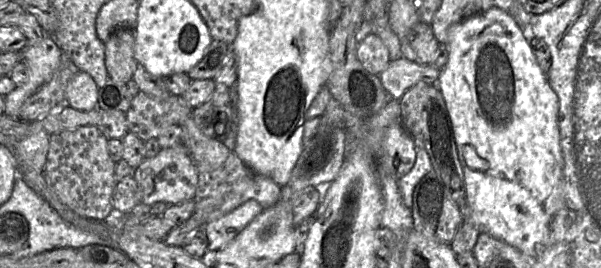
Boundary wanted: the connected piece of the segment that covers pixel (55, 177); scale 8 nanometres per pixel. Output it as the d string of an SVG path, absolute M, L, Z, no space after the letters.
M82 126L51 135L44 175L59 199L79 215L106 220L115 213L113 192L116 187L115 162L110 158L108 139L96 126Z

